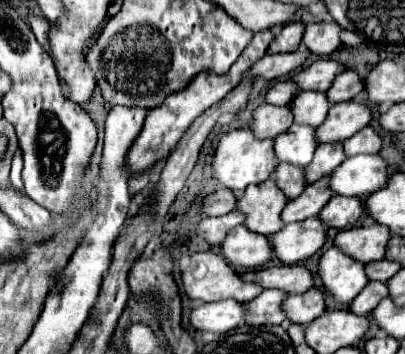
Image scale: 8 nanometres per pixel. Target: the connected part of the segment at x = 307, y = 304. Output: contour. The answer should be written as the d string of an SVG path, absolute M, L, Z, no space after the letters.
M312 287L300 295L288 295L288 299L284 301L284 311L288 313L288 319L292 323L308 325L326 311L324 291Z

